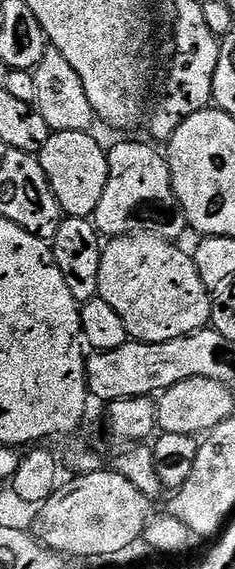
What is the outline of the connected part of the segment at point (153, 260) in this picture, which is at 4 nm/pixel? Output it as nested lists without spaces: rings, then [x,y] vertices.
[[[145,233],[140,235],[120,235],[111,238],[103,246],[97,298],[108,301],[108,305],[112,305],[112,309],[116,309],[116,313],[120,313],[120,317],[124,321],[124,329],[128,329],[131,340],[139,343],[163,343],[164,341],[172,341],[176,337],[184,337],[185,335],[191,335],[192,333],[201,331],[210,323],[211,292],[206,290],[204,281],[200,281],[200,273],[196,273],[196,265],[194,264],[193,258],[187,252],[185,255],[178,246],[179,244],[177,242],[162,239],[159,235],[148,235]]]

